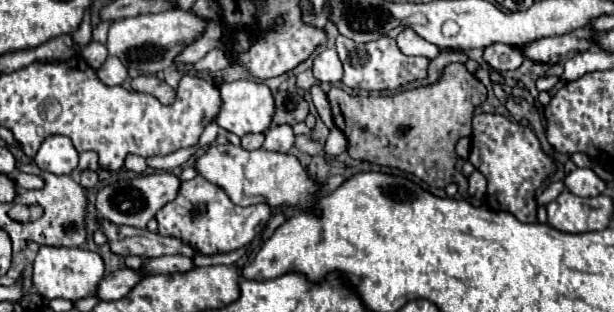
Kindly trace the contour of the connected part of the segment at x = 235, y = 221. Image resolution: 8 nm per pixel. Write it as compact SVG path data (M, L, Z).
M196 175L190 181L182 181L176 199L166 203L156 213L160 235L178 237L184 243L190 243L190 247L198 249L200 255L230 253L248 245L268 223L268 219L270 219L270 207L266 203L248 207L234 205L220 187L208 183L202 175Z

